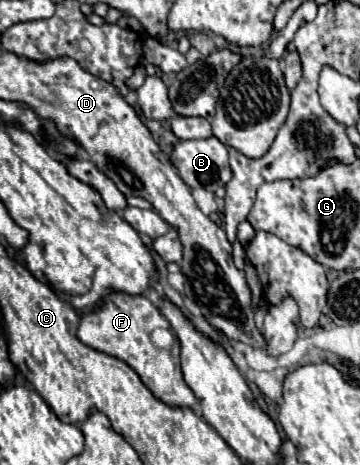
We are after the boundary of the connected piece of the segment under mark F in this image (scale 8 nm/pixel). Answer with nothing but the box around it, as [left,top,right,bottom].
[78,292,200,408]

